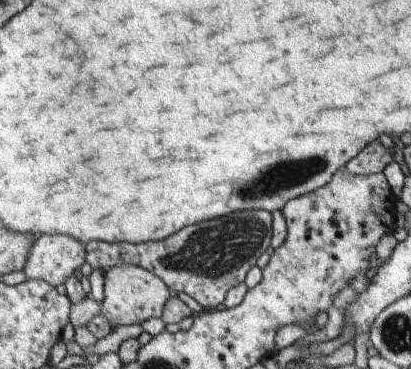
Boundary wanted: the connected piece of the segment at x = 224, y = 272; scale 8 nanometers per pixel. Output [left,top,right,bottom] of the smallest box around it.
[85,211,273,310]

